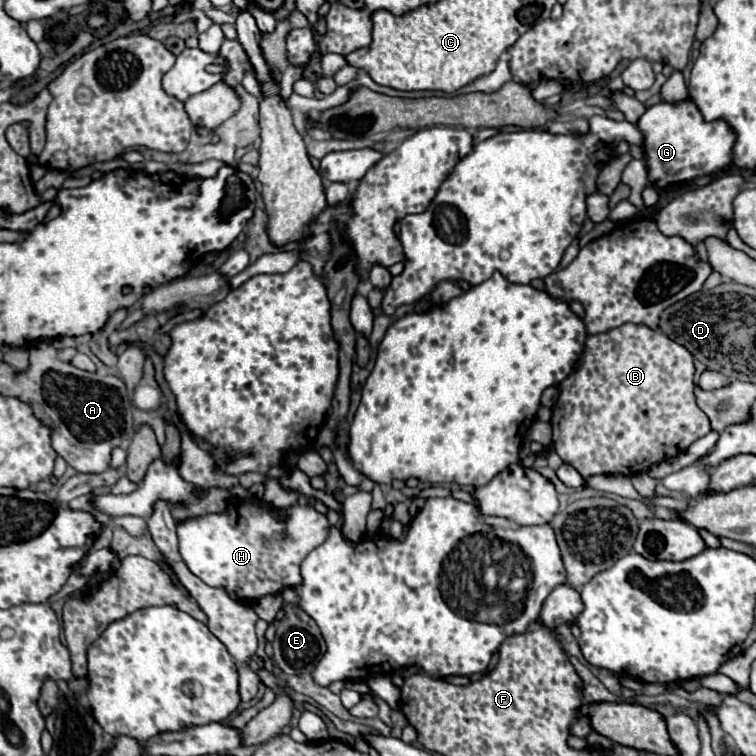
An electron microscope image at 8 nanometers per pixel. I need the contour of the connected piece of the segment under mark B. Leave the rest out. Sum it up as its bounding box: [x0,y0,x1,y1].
[550,323,710,477]

